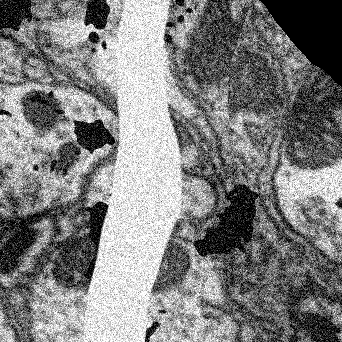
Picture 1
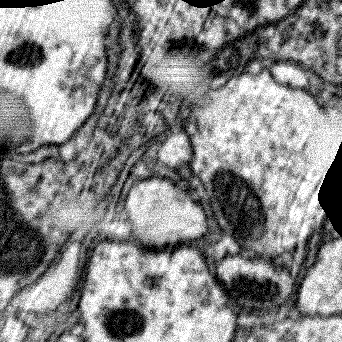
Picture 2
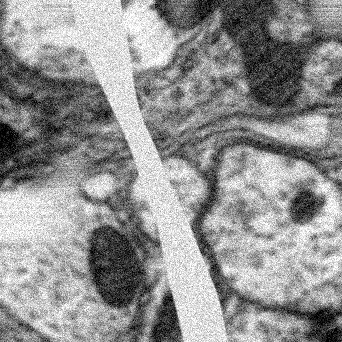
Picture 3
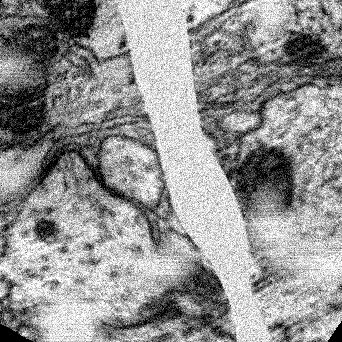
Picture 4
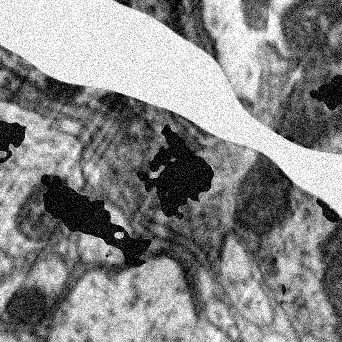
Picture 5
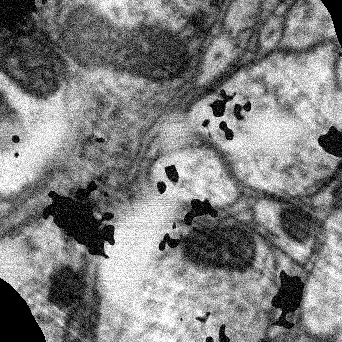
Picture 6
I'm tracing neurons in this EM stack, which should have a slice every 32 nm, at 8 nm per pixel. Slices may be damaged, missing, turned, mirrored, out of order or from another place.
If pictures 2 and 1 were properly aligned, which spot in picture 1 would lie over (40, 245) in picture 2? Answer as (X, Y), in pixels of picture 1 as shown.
(205, 82)

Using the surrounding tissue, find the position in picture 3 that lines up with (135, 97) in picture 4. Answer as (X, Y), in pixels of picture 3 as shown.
(108, 131)

